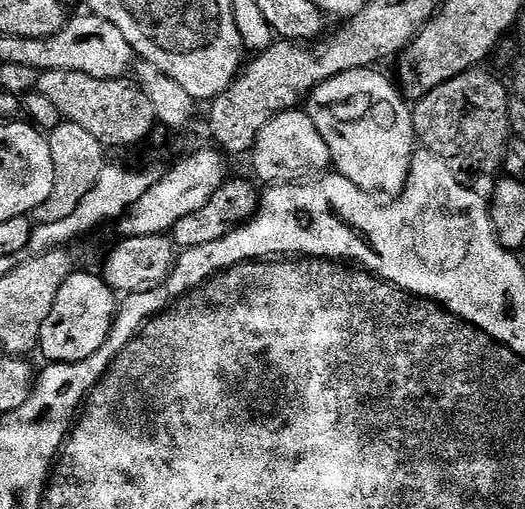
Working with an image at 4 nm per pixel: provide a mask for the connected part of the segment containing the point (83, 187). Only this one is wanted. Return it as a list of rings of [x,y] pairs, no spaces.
[[[61,122],[53,132],[47,133],[47,138],[50,158],[54,158],[54,190],[50,198],[42,202],[42,206],[30,213],[36,224],[62,222],[62,218],[74,214],[74,210],[78,210],[78,202],[82,202],[82,198],[86,198],[86,194],[94,190],[94,182],[98,182],[102,170],[106,167],[105,145],[100,144],[94,134],[82,130],[82,126]]]

